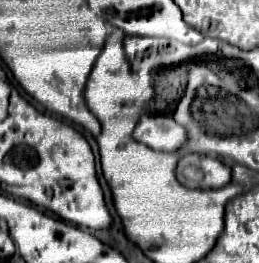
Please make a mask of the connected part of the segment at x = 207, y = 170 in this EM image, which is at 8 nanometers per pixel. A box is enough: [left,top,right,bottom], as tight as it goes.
[176,155,232,189]

